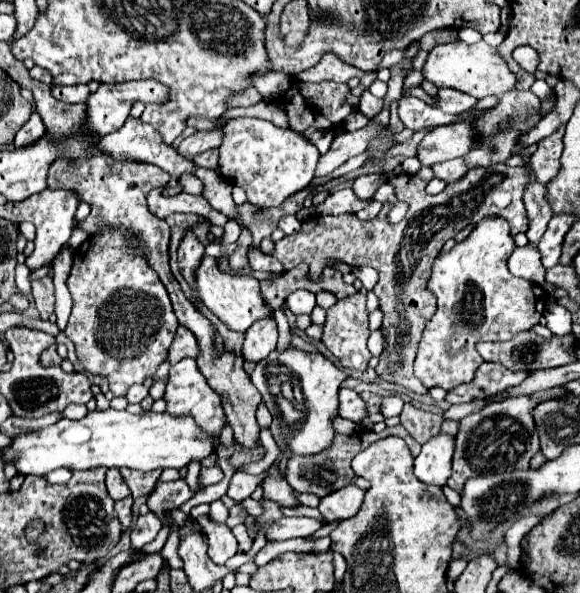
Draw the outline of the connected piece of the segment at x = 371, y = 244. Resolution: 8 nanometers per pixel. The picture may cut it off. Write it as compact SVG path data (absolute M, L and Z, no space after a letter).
M498 163L492 167L470 169L458 181L446 185L438 195L428 195L424 191L426 181L416 175L398 175L390 183L394 185L398 199L408 203L408 215L400 223L390 223L388 213L390 203L384 203L382 211L372 221L362 221L352 213L344 215L316 215L304 221L302 229L294 235L286 235L276 243L274 257L284 267L296 267L308 263L314 269L324 269L326 261L338 259L348 265L368 265L380 273L380 279L374 287L374 293L380 299L380 309L384 313L382 333L384 333L384 351L376 373L392 383L398 383L414 393L426 393L426 387L414 377L412 363L416 357L416 345L426 321L434 315L434 295L428 291L428 279L434 265L434 257L440 253L446 239L454 237L454 231L464 229L470 223L480 221L480 217L498 215L510 223L512 235L528 229L526 209L522 193L530 181L528 169L510 167Z

